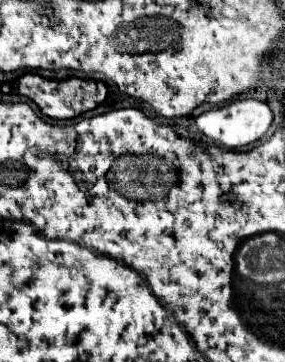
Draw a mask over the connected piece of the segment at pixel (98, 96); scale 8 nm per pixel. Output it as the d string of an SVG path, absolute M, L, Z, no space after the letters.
M27 73L27 99L31 99L43 115L51 119L73 119L85 111L95 109L101 105L107 97L107 83L93 81L93 79L79 79L79 77L67 77L67 79L47 79L37 73Z

